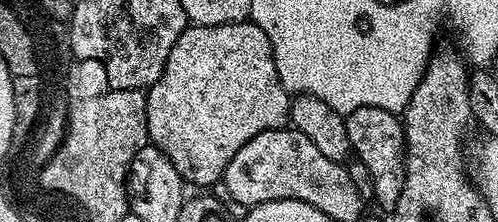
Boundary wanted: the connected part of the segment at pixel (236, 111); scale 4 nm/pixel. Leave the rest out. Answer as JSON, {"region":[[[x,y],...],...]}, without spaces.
{"region":[[[250,21],[226,23],[216,27],[187,26],[181,33],[181,37],[177,37],[177,41],[169,53],[169,61],[165,61],[165,69],[161,73],[161,77],[152,87],[146,88],[146,93],[148,140],[154,146],[161,148],[165,157],[169,157],[169,161],[173,161],[173,169],[177,169],[177,173],[181,173],[184,181],[188,184],[196,183],[199,189],[211,189],[214,183],[216,186],[222,180],[229,161],[233,161],[233,157],[237,153],[237,149],[241,149],[241,145],[253,141],[253,137],[257,137],[257,133],[265,133],[278,127],[288,126],[291,117],[292,96],[283,88],[279,80],[277,65],[273,61],[273,49],[269,45],[269,37],[265,37],[262,29]]]}

